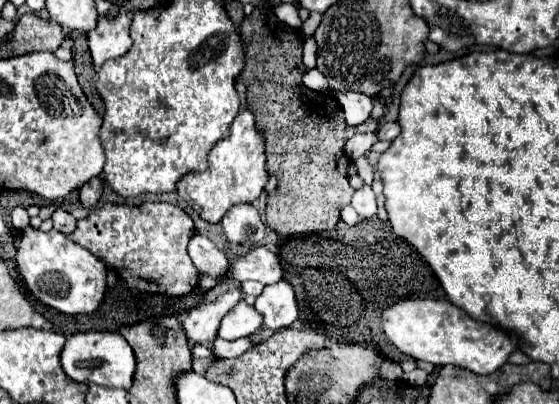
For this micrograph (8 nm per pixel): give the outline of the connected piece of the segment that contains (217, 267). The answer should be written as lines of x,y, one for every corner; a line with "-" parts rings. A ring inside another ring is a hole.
196,234
190,244
188,244
188,252
192,256
192,262
194,266
204,274
204,276
210,276
214,280
222,280
228,270
230,270
230,262
226,258
224,252
220,252
216,248
216,244
212,240
208,240
206,236
202,234

